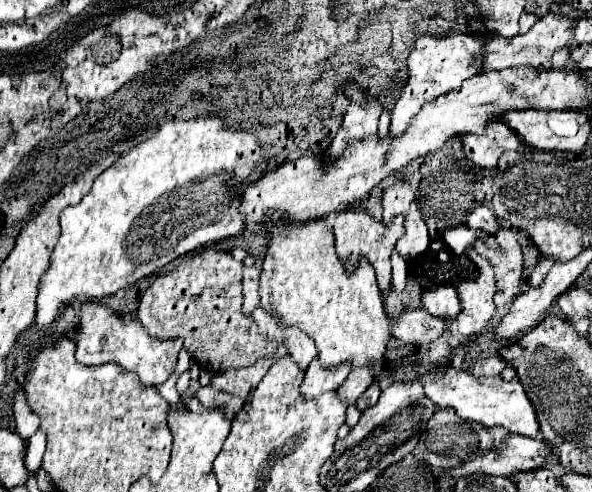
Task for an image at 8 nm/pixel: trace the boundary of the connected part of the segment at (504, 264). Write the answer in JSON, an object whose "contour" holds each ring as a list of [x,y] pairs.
{"contour":[[[498,227],[494,233],[488,233],[496,239],[498,247],[484,247],[484,241],[478,237],[474,249],[484,255],[494,267],[496,277],[496,307],[510,303],[520,293],[522,281],[522,249],[516,241],[516,233],[510,227]]]}

